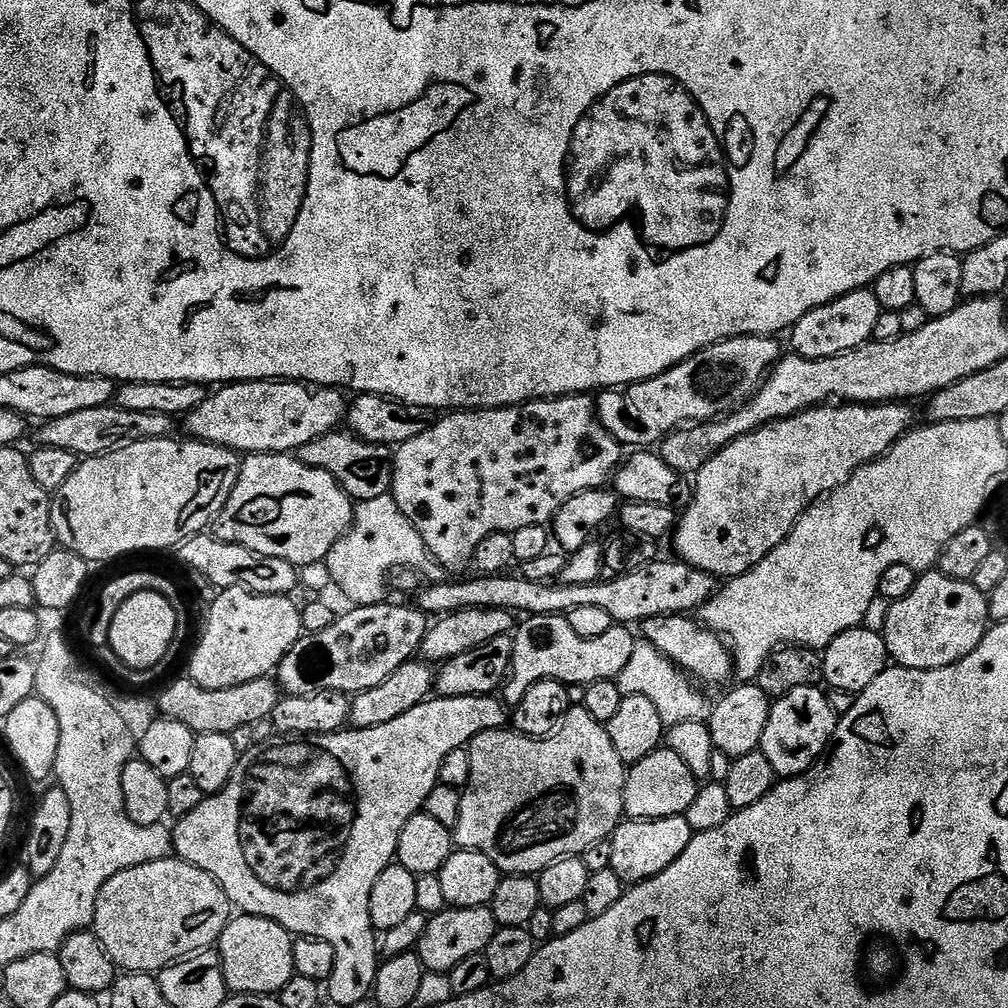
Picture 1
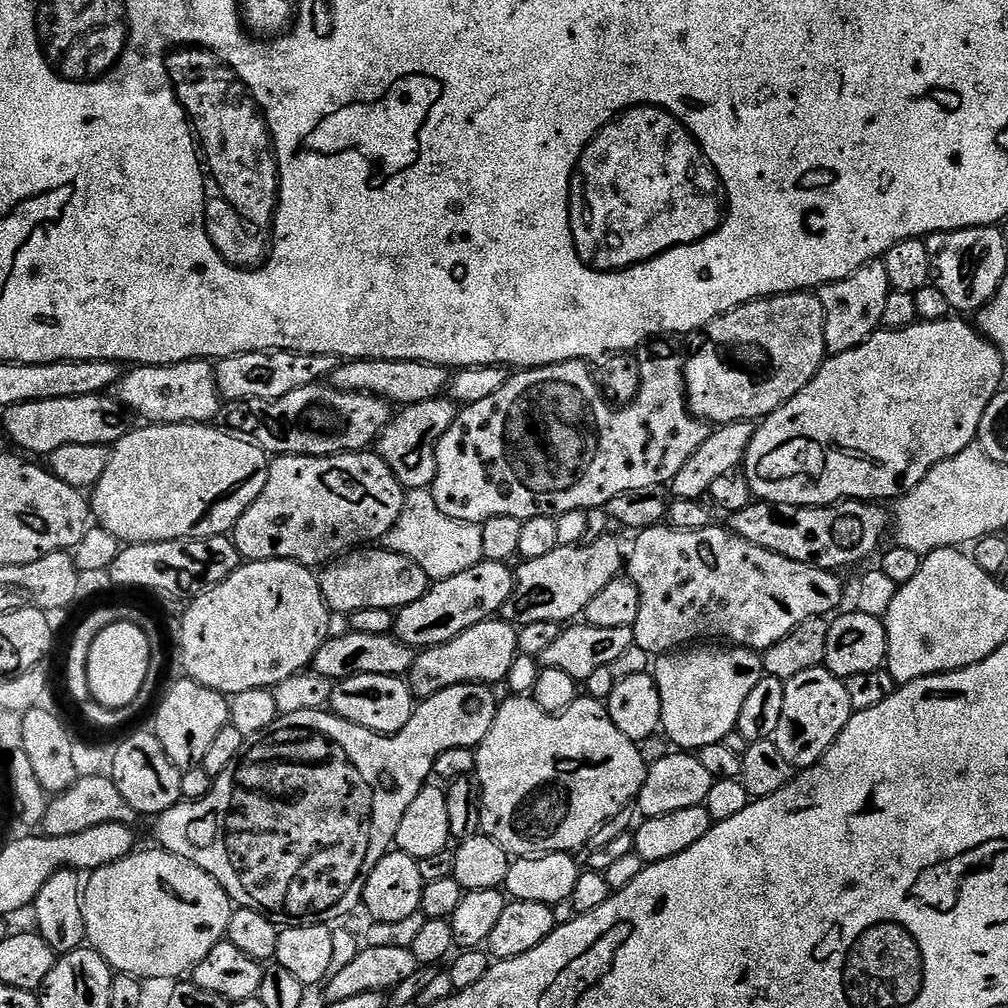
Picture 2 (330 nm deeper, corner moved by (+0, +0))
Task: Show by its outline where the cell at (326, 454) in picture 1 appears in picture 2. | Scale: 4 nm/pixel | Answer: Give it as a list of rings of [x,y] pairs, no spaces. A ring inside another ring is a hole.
[[[448,398],[410,404],[401,407],[380,431],[375,451],[384,459],[386,466],[394,470],[394,478],[398,478],[403,488],[431,489],[436,477],[436,447],[442,434],[446,434],[455,422],[457,411],[457,405]]]

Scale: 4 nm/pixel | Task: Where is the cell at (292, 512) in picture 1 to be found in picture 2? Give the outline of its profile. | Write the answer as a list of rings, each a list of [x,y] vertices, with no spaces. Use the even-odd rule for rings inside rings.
[[[372,450],[343,452],[337,456],[276,456],[269,463],[262,494],[238,518],[230,539],[245,561],[293,560],[316,570],[349,550],[367,545],[367,540],[383,541],[390,526],[398,522],[398,514],[402,514],[405,495],[406,489],[394,478],[394,470]]]

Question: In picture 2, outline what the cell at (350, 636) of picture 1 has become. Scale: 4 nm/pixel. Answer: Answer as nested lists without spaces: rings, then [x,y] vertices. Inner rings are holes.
[[[480,560],[478,566],[470,566],[454,578],[435,581],[424,596],[410,602],[395,613],[394,635],[406,646],[417,650],[437,648],[439,644],[458,638],[470,626],[503,613],[504,603],[516,585],[513,569],[502,560]]]

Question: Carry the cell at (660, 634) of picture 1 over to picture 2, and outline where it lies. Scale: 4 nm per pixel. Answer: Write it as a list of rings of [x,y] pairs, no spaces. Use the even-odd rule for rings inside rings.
[[[688,646],[683,650],[677,650],[663,656],[655,657],[654,675],[656,678],[656,685],[658,686],[658,694],[662,694],[663,735],[667,737],[677,749],[698,750],[702,746],[710,746],[714,742],[724,740],[726,734],[735,731],[738,715],[741,713],[743,703],[746,702],[747,695],[750,694],[751,690],[754,690],[754,687],[764,675],[764,664],[763,657],[755,649],[741,648],[739,646]]]

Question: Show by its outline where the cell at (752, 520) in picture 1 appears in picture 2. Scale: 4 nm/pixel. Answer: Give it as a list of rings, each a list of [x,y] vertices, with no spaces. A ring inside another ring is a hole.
[[[949,318],[938,322],[917,322],[905,328],[889,328],[873,332],[871,338],[862,342],[854,350],[837,352],[829,355],[821,364],[816,376],[794,398],[790,398],[778,410],[759,421],[752,433],[752,441],[748,452],[744,455],[742,471],[750,482],[750,490],[756,500],[765,500],[768,504],[785,504],[786,506],[826,506],[838,504],[841,500],[867,500],[869,502],[895,502],[905,496],[934,466],[954,458],[954,454],[962,454],[962,450],[973,447],[978,437],[978,426],[982,422],[982,414],[986,414],[986,406],[996,393],[1001,391],[1004,380],[1006,361],[1000,357],[1000,351],[980,333],[975,323],[968,324],[964,318]]]

